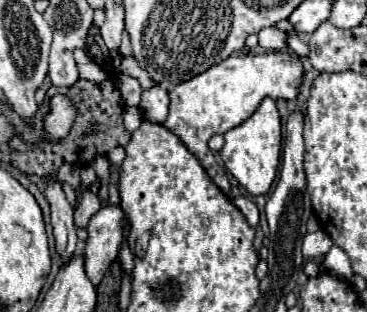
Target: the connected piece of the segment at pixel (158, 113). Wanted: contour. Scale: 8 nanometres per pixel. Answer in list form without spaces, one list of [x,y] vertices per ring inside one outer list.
[[[155,84],[151,90],[143,92],[139,108],[141,108],[145,120],[163,124],[167,114],[169,114],[169,94],[167,94],[167,90],[163,90],[159,84]]]

